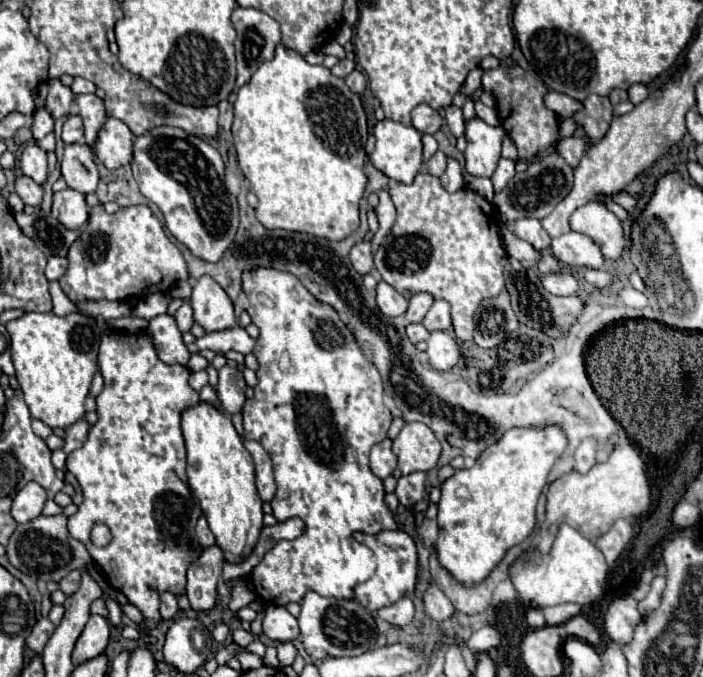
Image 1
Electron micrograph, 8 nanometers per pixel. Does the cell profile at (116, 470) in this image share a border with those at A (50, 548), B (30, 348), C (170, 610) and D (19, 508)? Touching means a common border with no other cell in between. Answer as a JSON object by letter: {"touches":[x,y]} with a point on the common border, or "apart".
{"A":{"touches":[78,540]},"B":{"touches":[98,350]},"C":{"touches":[158,605]},"D":"apart"}

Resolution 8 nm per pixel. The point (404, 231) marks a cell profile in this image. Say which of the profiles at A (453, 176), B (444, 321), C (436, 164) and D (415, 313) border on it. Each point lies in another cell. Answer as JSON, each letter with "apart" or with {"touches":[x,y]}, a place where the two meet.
{"A":{"touches":[446,189]},"B":{"touches":[449,311]},"C":{"touches":[430,173]},"D":{"touches":[424,292]}}

